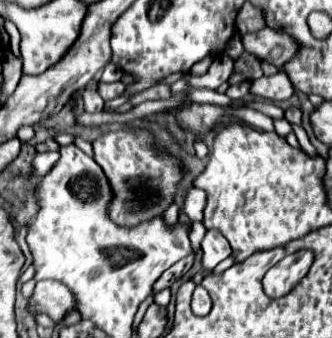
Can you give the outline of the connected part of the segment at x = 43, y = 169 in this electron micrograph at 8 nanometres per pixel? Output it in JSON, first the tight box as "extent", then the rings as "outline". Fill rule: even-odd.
{"extent":[33,151,60,177],"outline":[[[46,151],[36,154],[33,160],[33,174],[34,177],[43,177],[51,171],[54,165],[60,158],[59,151]]]}

